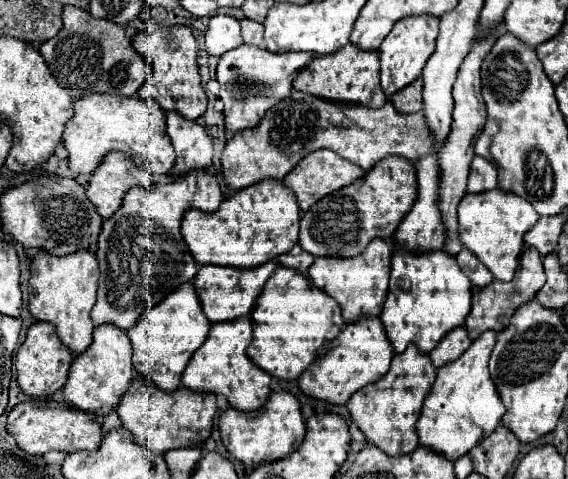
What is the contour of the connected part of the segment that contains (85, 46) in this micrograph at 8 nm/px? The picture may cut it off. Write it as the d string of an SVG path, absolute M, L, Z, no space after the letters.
M65 6L61 12L63 28L59 34L41 44L39 52L45 58L55 80L67 88L73 100L89 92L107 92L117 96L137 96L147 80L149 62L137 52L125 30L111 20L95 18L77 6Z

